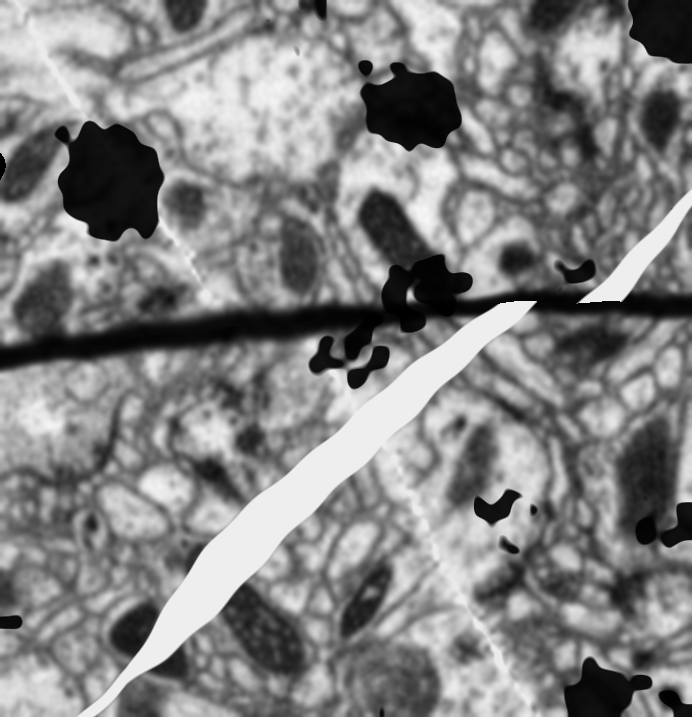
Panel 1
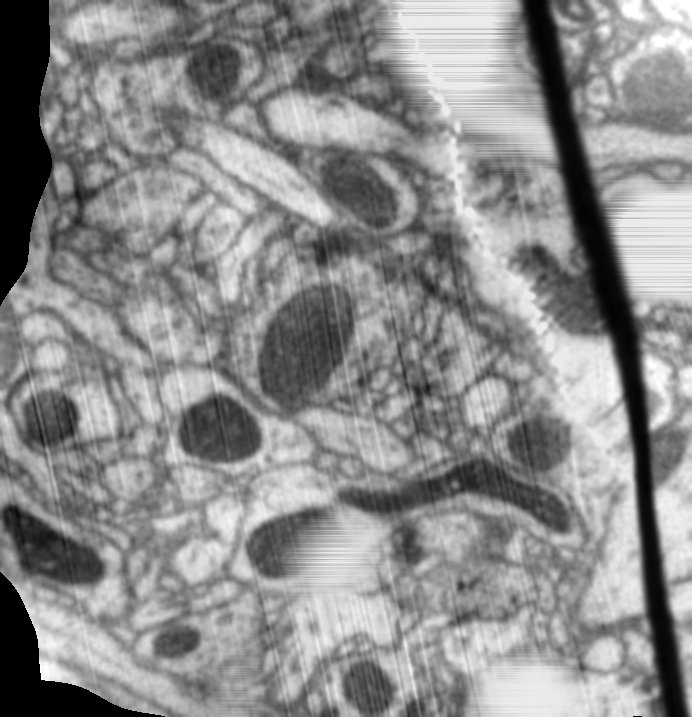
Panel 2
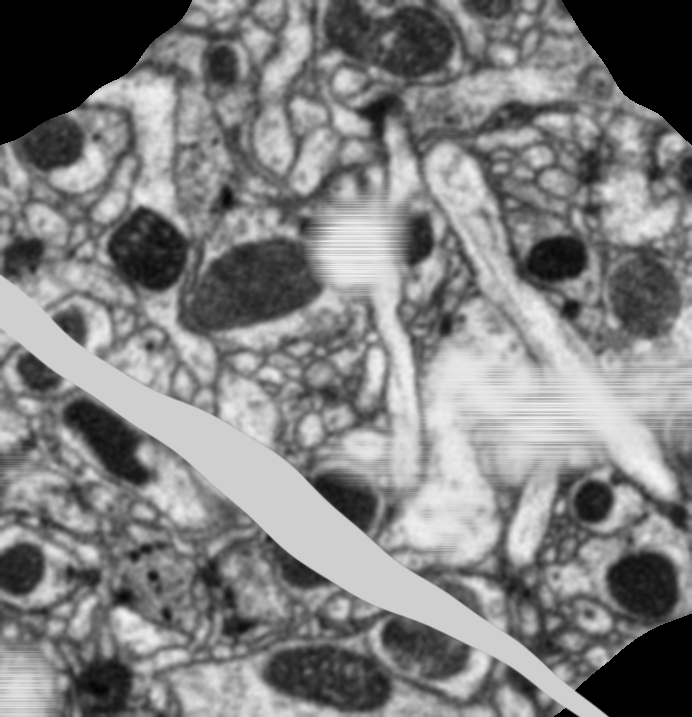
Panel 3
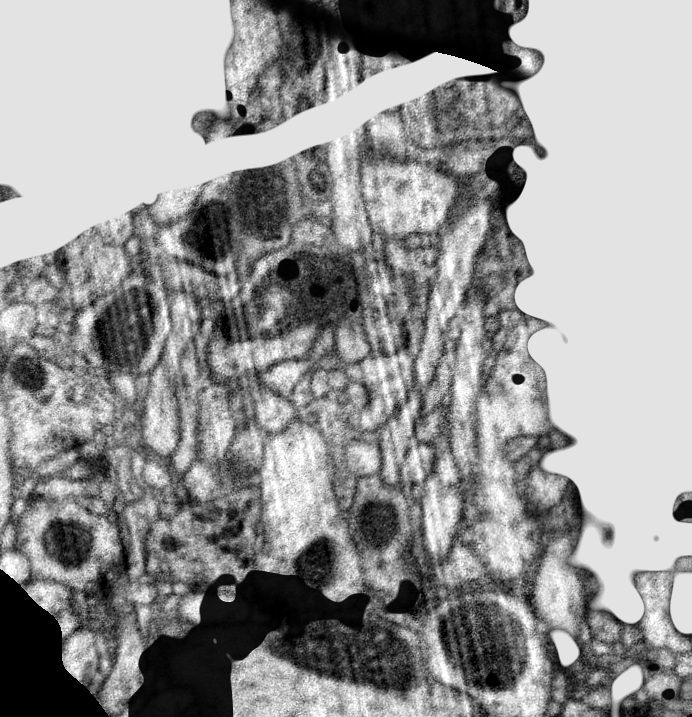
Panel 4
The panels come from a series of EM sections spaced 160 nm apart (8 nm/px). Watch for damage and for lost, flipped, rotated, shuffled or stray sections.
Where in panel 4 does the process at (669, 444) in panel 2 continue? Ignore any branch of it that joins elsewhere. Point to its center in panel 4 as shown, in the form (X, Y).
(350, 699)

